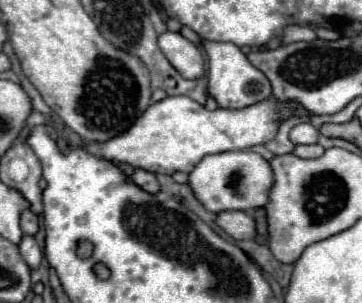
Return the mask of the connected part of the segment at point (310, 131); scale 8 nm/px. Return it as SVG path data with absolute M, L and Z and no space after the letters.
M303 122L303 124L297 124L289 132L289 138L291 138L293 144L315 144L317 138L319 138L319 130L313 124Z

